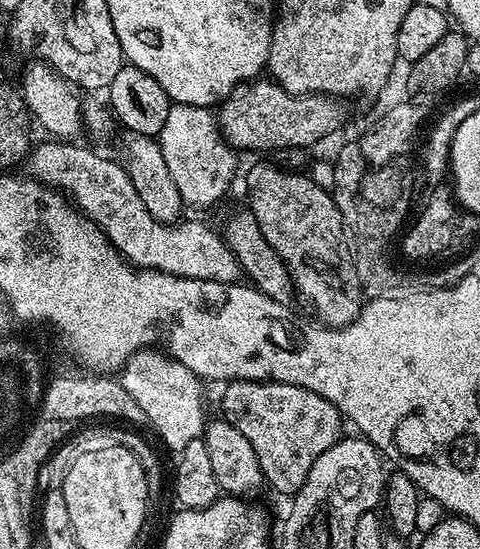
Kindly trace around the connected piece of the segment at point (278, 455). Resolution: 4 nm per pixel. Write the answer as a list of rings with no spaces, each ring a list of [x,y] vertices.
[[[234,379],[224,384],[222,391],[223,419],[250,441],[264,482],[286,497],[296,495],[303,481],[307,481],[315,457],[327,453],[342,438],[343,416],[319,393],[259,379]]]

